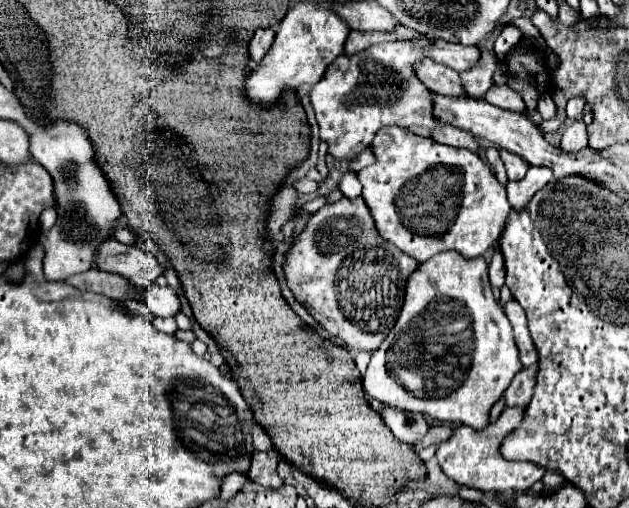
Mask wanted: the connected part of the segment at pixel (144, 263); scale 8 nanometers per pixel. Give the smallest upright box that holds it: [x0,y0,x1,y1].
[93,239,163,289]

